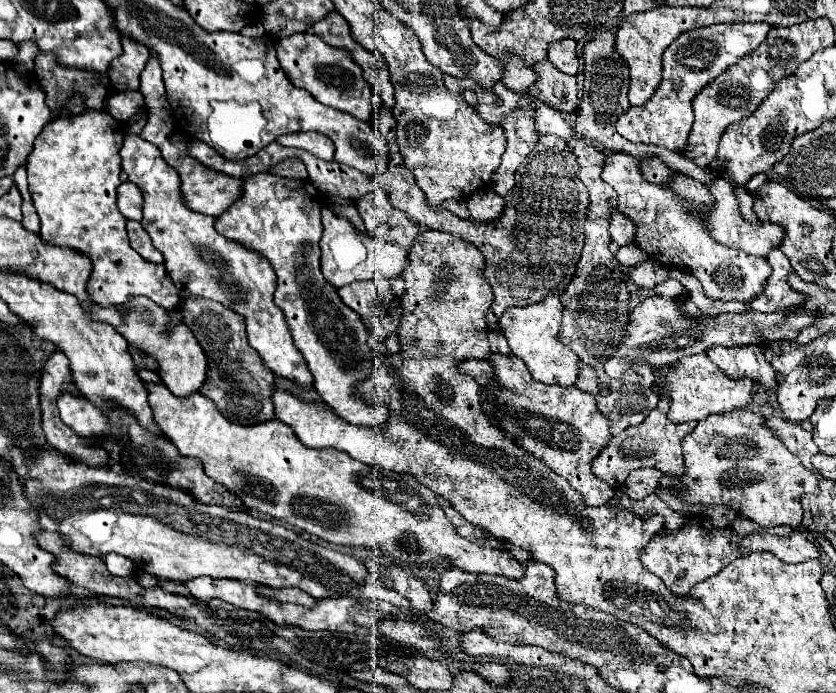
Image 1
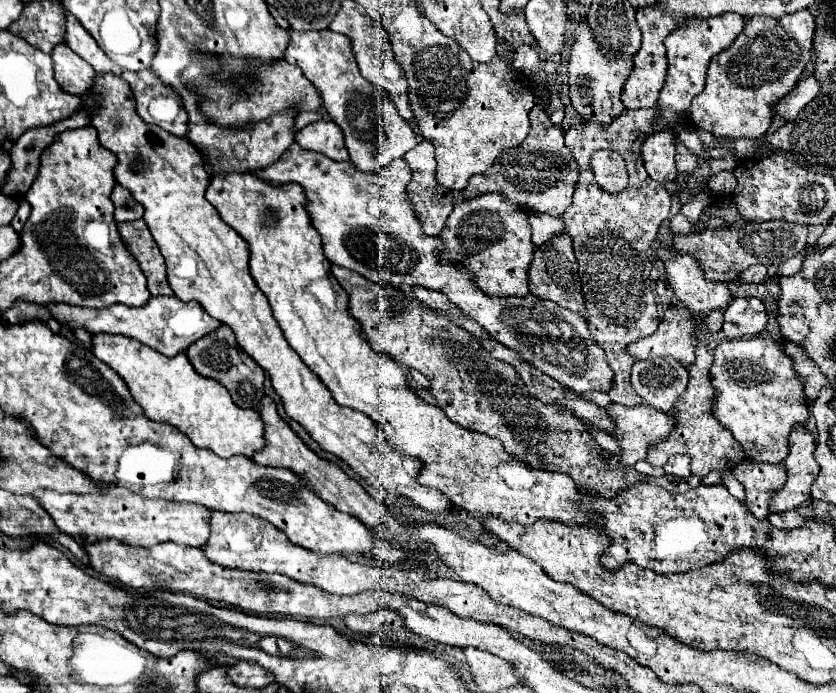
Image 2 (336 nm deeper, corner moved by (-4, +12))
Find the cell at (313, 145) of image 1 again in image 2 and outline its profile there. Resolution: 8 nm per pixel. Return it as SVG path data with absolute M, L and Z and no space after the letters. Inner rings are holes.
M319 120L307 124L295 134L295 140L305 150L321 152L333 160L349 160L343 132L341 128L337 128L337 124L333 124L333 120Z

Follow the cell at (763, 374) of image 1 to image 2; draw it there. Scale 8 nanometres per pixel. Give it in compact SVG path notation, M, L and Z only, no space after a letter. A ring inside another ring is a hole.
M659 246L657 248L657 258L663 260L665 268L667 268L667 282L669 286L673 286L675 296L685 304L685 308L689 308L691 316L697 316L701 320L701 316L709 316L709 312L713 312L713 308L721 308L721 312L727 310L729 302L731 302L731 292L723 282L709 282L703 276L703 270L699 268L697 260L689 254L677 254L673 248L667 246Z

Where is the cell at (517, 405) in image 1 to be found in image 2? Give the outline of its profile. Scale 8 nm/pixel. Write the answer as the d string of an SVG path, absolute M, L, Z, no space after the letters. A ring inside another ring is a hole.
M609 404L607 412L613 416L613 424L617 422L617 432L613 432L613 438L619 442L619 460L625 466L645 460L649 444L663 440L673 430L671 416L645 404L633 408Z

